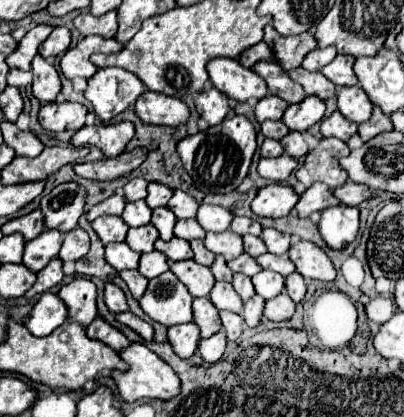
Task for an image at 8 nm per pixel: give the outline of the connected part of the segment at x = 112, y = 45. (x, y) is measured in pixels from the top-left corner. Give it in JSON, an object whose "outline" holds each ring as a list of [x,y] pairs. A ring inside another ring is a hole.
{"outline":[[[86,36],[82,38],[74,48],[66,50],[66,54],[60,60],[62,74],[68,80],[74,78],[90,78],[96,72],[96,66],[90,62],[90,54],[104,52],[104,54],[116,54],[122,50],[122,44],[114,38],[102,38],[102,36]]]}

